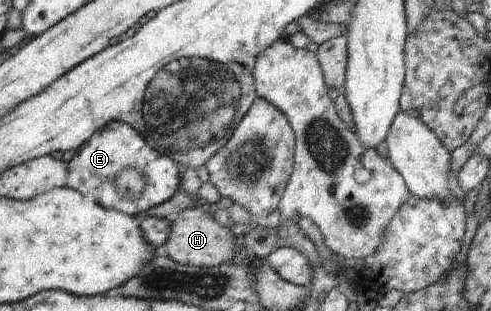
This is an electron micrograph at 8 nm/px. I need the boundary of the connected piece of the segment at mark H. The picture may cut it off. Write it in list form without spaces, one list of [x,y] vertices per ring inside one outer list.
[[[193,207],[181,211],[177,219],[169,223],[169,239],[162,252],[173,262],[199,268],[211,268],[242,258],[235,255],[235,237],[229,228],[223,227],[214,219],[212,209]]]

